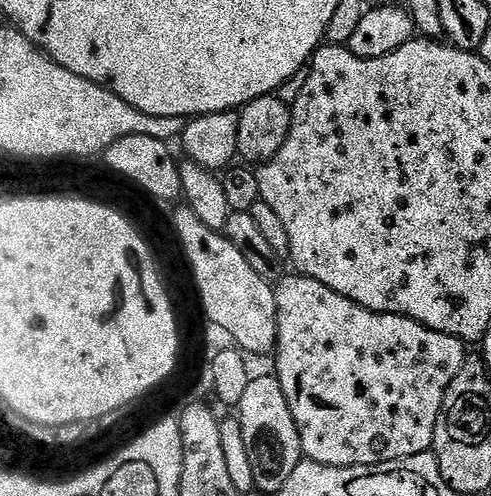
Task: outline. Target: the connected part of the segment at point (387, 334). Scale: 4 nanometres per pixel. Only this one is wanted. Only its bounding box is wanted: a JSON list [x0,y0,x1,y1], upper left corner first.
[274,275,465,467]

